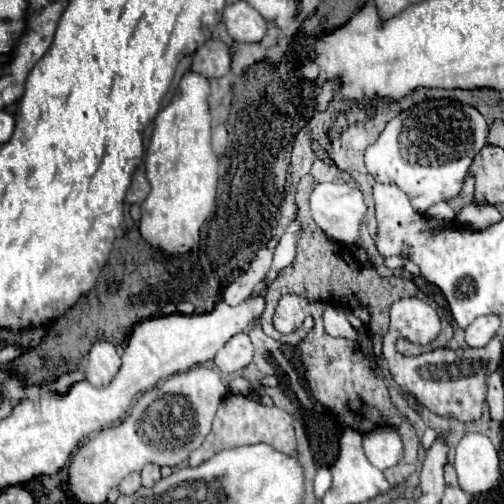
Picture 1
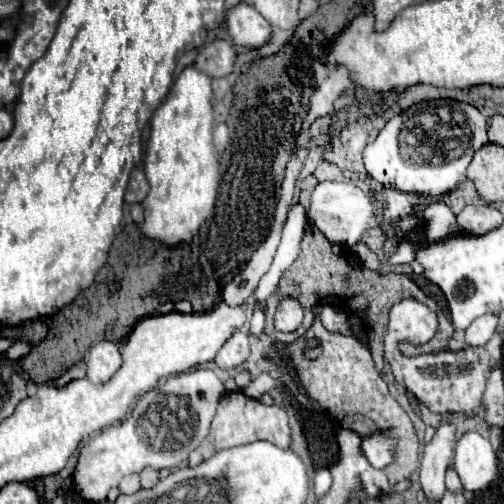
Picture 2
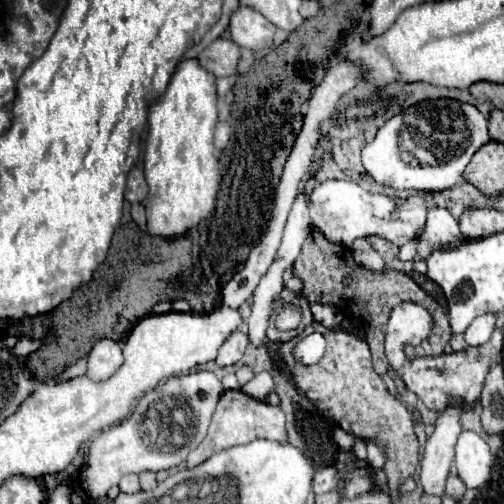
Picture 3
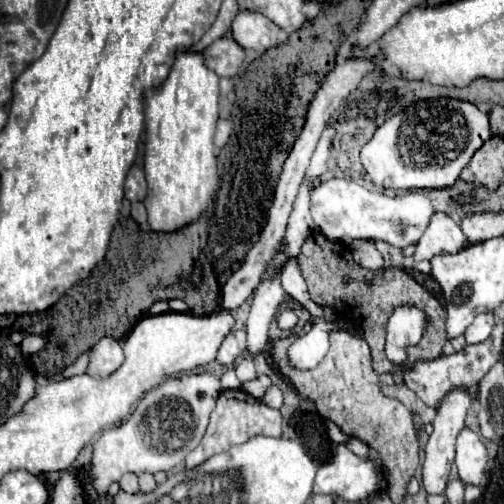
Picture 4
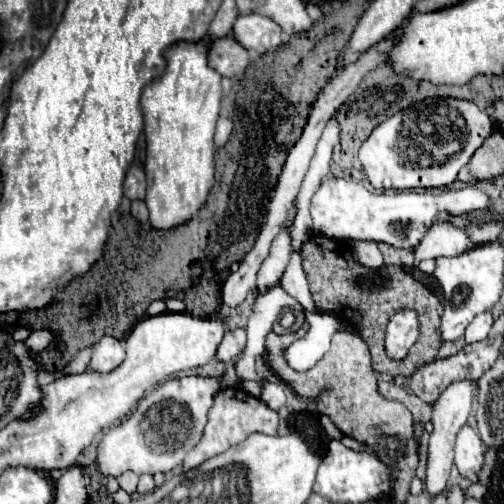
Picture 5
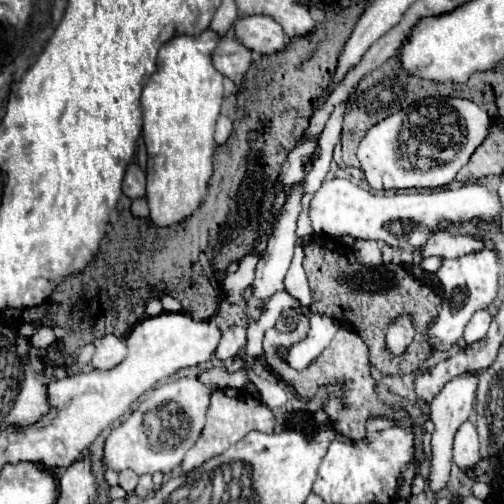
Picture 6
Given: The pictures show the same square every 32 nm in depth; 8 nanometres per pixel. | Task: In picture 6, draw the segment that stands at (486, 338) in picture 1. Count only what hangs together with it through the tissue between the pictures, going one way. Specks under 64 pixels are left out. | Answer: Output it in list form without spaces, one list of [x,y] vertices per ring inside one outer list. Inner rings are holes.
[[[488,310],[476,312],[476,314],[472,316],[472,320],[468,322],[466,330],[464,330],[464,340],[466,340],[468,344],[482,340],[482,338],[486,336],[488,328],[490,328],[490,322],[492,322],[492,316],[490,316]]]

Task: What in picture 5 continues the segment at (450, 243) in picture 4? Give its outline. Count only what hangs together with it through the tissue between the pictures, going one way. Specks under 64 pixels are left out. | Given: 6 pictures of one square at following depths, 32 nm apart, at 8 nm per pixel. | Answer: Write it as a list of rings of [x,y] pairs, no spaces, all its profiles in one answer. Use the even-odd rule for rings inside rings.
[[[434,220],[434,224],[428,228],[422,242],[414,250],[414,258],[420,262],[438,256],[458,256],[460,252],[466,252],[474,246],[476,244],[470,242],[470,238],[450,220]]]

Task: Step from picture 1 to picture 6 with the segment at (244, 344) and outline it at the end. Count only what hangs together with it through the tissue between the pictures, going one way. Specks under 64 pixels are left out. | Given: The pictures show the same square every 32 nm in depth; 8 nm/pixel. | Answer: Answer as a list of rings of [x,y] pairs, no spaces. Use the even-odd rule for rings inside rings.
[[[242,326],[226,328],[216,348],[216,358],[220,358],[222,362],[232,362],[244,344],[246,344],[246,328]]]

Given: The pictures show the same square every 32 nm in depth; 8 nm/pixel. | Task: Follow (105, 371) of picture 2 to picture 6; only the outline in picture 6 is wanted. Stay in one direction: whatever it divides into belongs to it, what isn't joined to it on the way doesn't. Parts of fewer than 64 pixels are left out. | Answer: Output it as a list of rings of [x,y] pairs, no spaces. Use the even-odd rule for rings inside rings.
[[[112,334],[96,340],[94,346],[96,346],[96,352],[94,352],[94,358],[90,364],[96,370],[110,370],[110,368],[118,366],[126,356],[126,344]]]

